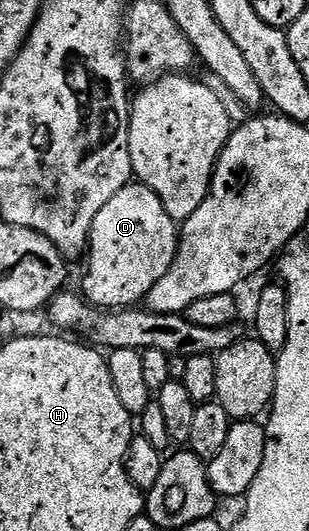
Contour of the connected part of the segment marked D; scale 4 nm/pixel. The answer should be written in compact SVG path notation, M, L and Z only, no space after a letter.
M131 181L127 187L120 189L100 213L96 213L96 221L92 221L90 230L90 245L88 248L88 260L86 276L82 279L81 294L87 303L103 309L130 309L141 304L146 295L168 273L172 261L178 252L179 224L172 218L162 204L162 198L152 189L148 189L142 183Z

